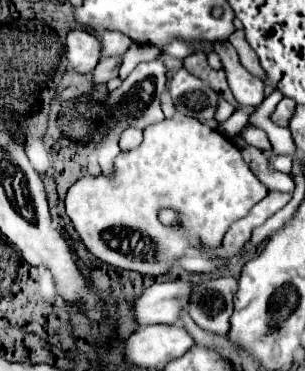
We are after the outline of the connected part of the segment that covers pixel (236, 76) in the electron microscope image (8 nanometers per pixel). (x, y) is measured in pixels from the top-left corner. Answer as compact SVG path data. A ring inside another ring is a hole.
M219 42L219 56L235 100L241 106L261 106L261 102L265 100L265 84L241 66L235 48L229 42Z

